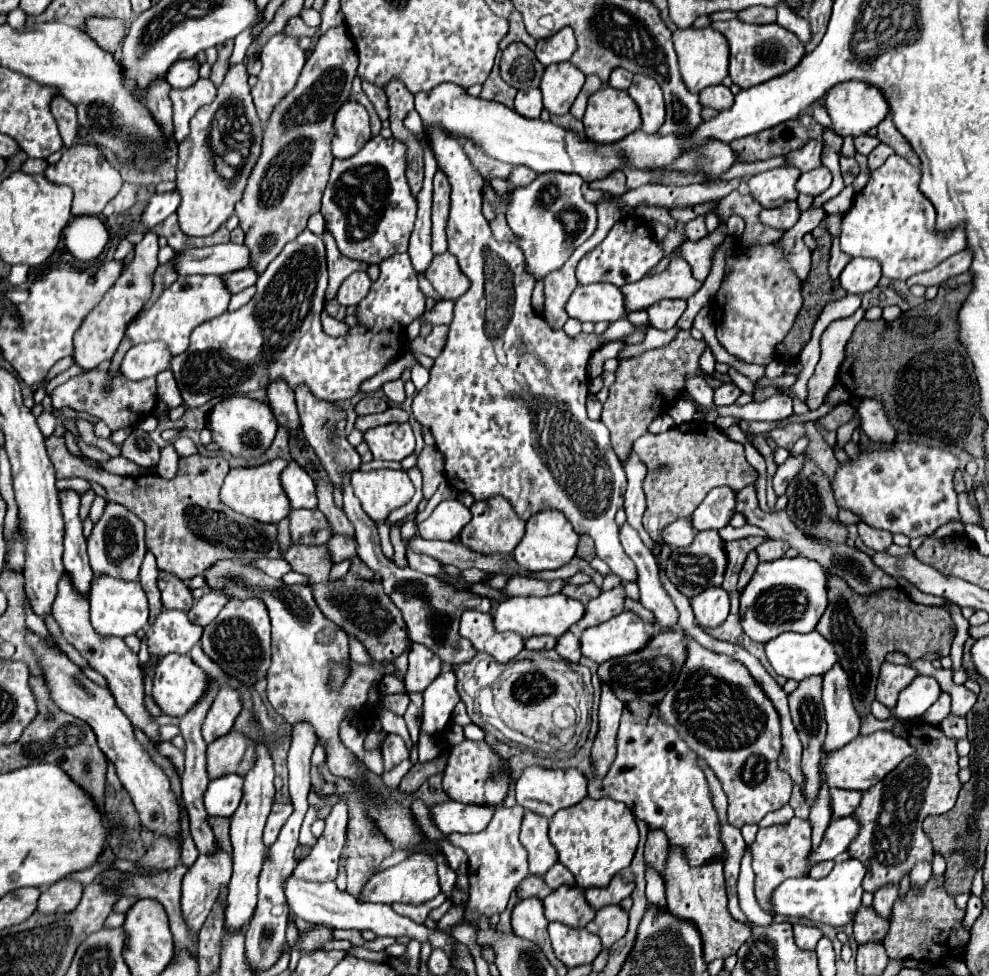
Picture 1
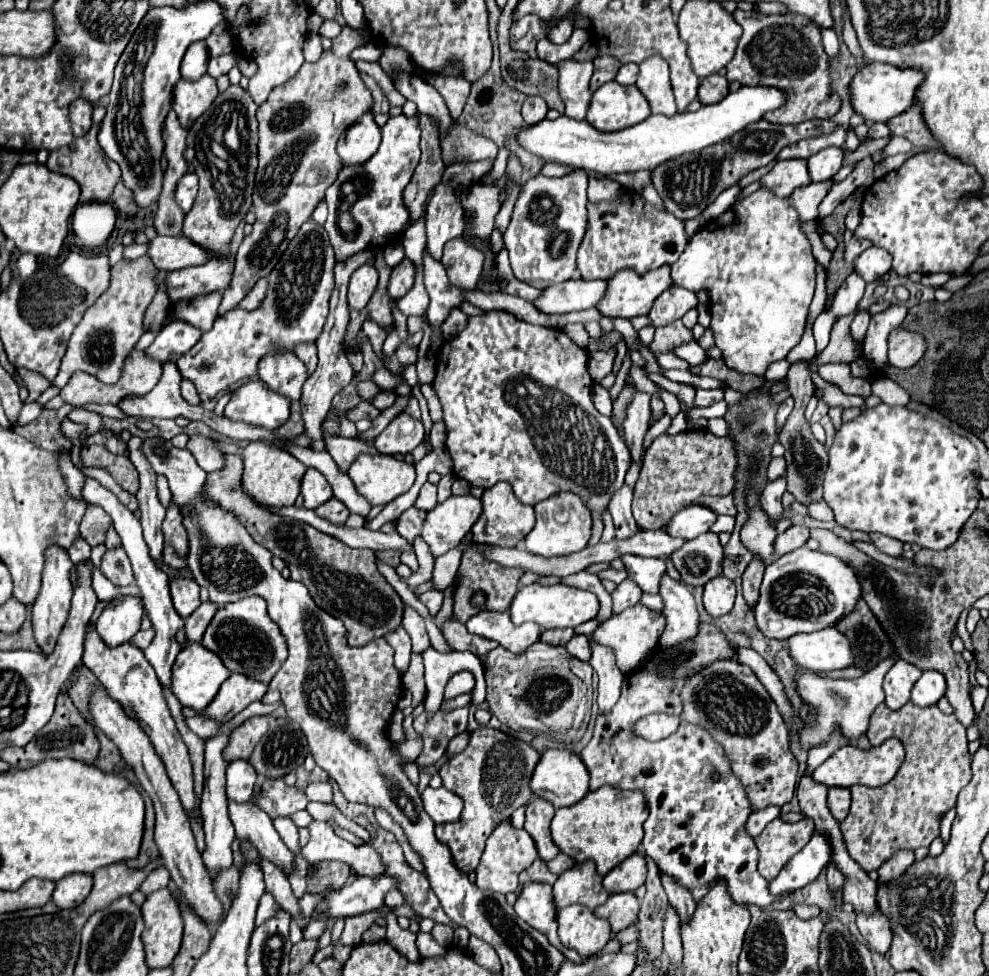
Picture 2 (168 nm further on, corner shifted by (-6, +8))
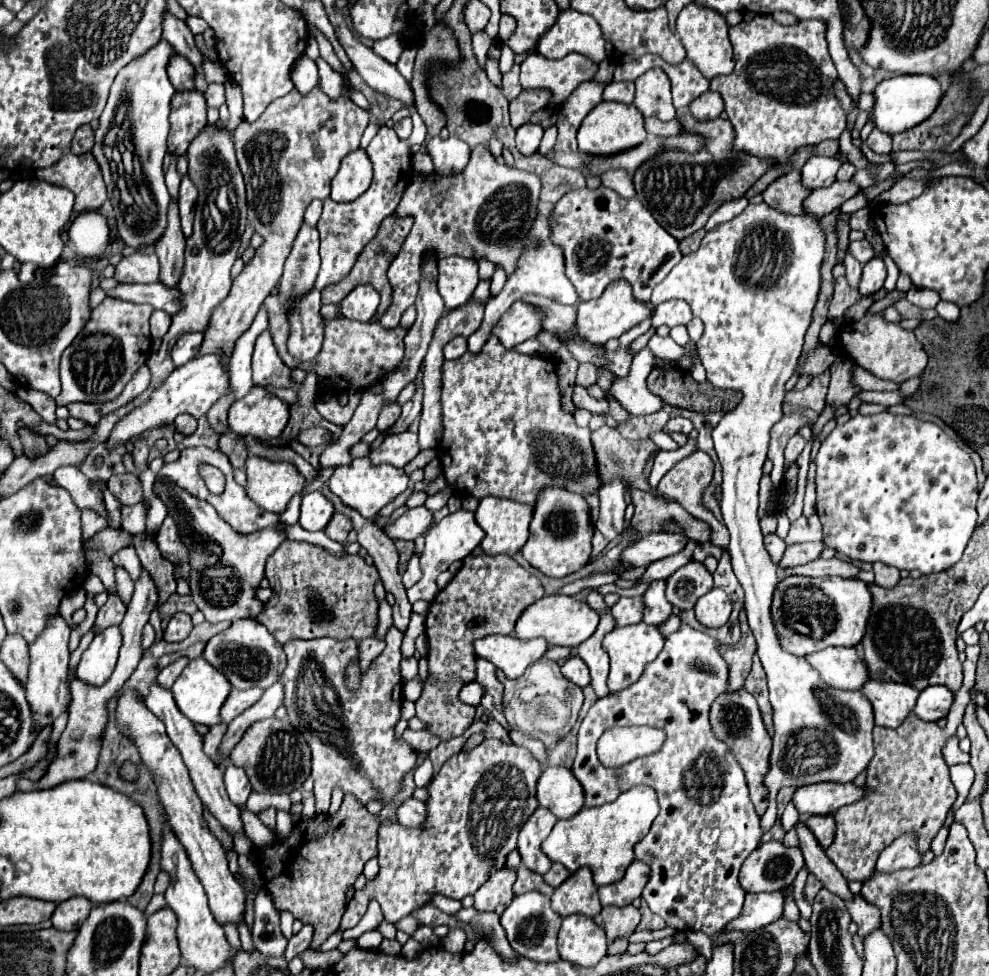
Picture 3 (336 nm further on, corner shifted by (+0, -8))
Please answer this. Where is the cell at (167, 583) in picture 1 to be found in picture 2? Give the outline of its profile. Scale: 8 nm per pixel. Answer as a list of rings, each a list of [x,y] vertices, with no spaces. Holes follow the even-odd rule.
[[[174,580],[174,582],[170,582],[172,602],[174,602],[176,612],[182,618],[188,618],[200,606],[198,590],[200,590],[200,586],[194,580]]]

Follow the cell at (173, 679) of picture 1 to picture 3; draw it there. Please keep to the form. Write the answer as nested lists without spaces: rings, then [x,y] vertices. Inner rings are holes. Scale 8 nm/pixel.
[[[204,658],[190,660],[190,664],[182,670],[182,674],[178,676],[178,680],[172,686],[172,694],[174,694],[176,706],[180,708],[180,712],[190,722],[206,724],[206,726],[214,726],[220,722],[220,706],[228,698],[230,690],[232,690],[232,686],[228,684],[228,680],[214,666],[210,666]]]

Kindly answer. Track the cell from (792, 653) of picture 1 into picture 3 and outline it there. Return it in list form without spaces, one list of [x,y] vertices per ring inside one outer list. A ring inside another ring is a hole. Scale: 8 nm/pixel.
[[[824,648],[806,656],[808,664],[818,670],[820,678],[832,688],[858,690],[868,680],[868,670],[856,648]]]

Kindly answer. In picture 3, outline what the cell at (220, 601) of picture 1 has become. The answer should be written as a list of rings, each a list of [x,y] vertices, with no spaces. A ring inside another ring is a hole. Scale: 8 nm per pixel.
[[[180,656],[178,660],[174,660],[172,664],[168,664],[166,668],[160,670],[160,674],[158,674],[158,682],[160,682],[162,686],[170,688],[170,686],[174,684],[174,680],[180,676],[180,672],[186,668],[188,662],[190,662],[190,660],[188,660],[186,656]]]

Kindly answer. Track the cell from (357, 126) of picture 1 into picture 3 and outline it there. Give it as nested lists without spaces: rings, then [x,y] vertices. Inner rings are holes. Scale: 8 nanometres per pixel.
[[[364,148],[350,152],[340,162],[340,168],[332,180],[332,194],[330,198],[336,202],[350,202],[356,200],[362,192],[368,190],[372,180],[372,162]]]

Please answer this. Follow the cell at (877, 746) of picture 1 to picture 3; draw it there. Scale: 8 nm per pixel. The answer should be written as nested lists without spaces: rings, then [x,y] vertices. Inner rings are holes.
[[[808,784],[792,796],[800,814],[834,814],[840,806],[854,804],[868,796],[866,786],[852,784]]]

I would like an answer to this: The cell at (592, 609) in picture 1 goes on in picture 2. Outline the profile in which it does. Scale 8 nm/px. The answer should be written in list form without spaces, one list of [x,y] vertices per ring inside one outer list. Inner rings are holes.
[[[626,578],[624,582],[620,582],[616,586],[616,592],[612,594],[612,602],[614,602],[614,614],[624,612],[626,608],[638,604],[642,598],[642,590],[638,588],[638,584],[630,578]]]

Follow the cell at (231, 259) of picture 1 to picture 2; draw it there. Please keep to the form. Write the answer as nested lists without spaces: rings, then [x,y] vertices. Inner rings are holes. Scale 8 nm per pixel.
[[[156,236],[154,240],[150,240],[146,256],[160,272],[198,266],[214,258],[210,256],[210,252],[198,248],[184,236]]]

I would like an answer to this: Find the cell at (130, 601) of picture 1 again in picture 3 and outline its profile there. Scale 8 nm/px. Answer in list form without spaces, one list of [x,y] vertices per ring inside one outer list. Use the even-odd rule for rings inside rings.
[[[108,626],[104,632],[96,634],[92,644],[84,650],[76,676],[92,686],[104,684],[118,660],[118,650],[122,644],[122,632],[118,626]]]

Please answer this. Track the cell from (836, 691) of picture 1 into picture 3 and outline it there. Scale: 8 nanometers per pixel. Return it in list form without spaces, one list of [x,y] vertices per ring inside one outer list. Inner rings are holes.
[[[790,802],[790,804],[786,806],[784,814],[782,814],[782,826],[784,826],[784,830],[792,830],[792,828],[796,826],[798,818],[800,818],[800,814],[796,812],[796,806]]]

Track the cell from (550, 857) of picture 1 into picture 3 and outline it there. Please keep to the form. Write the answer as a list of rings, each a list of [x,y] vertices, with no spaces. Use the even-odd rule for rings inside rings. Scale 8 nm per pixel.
[[[538,808],[522,826],[518,834],[518,852],[522,856],[522,864],[528,870],[544,874],[552,866],[548,856],[540,850],[540,844],[548,838],[554,824],[556,824],[556,816],[546,808]]]

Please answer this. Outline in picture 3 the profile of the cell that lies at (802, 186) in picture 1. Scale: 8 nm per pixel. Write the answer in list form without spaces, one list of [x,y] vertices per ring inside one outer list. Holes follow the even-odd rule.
[[[812,156],[802,168],[802,184],[810,190],[824,188],[836,182],[836,172],[840,168],[840,160],[826,156]]]

